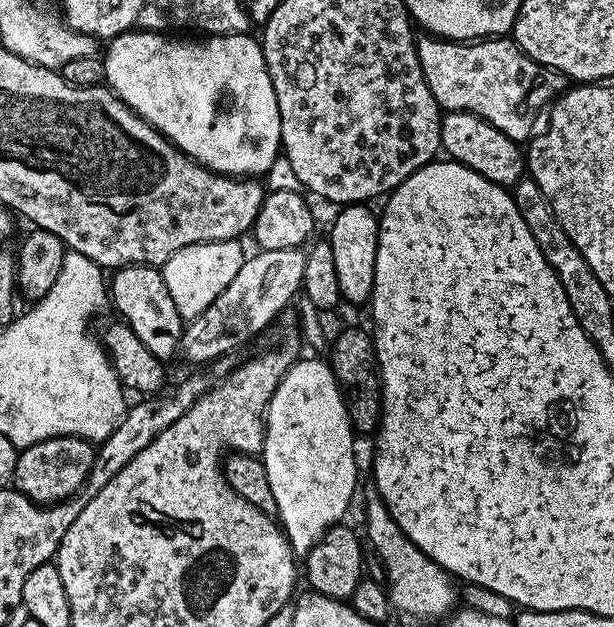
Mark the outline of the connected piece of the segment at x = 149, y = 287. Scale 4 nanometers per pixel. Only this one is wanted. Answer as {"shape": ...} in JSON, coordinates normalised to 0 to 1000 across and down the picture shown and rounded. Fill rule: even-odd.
{"shape":[[[202,424],[187,429],[184,437],[186,445],[181,442],[176,450],[176,469],[182,477],[182,488],[187,488],[200,501],[194,502],[212,520],[215,530],[233,544],[236,555],[241,555],[252,569],[262,574],[274,574],[282,565],[288,566],[293,558],[300,509],[267,453],[262,429],[248,424]]]}

